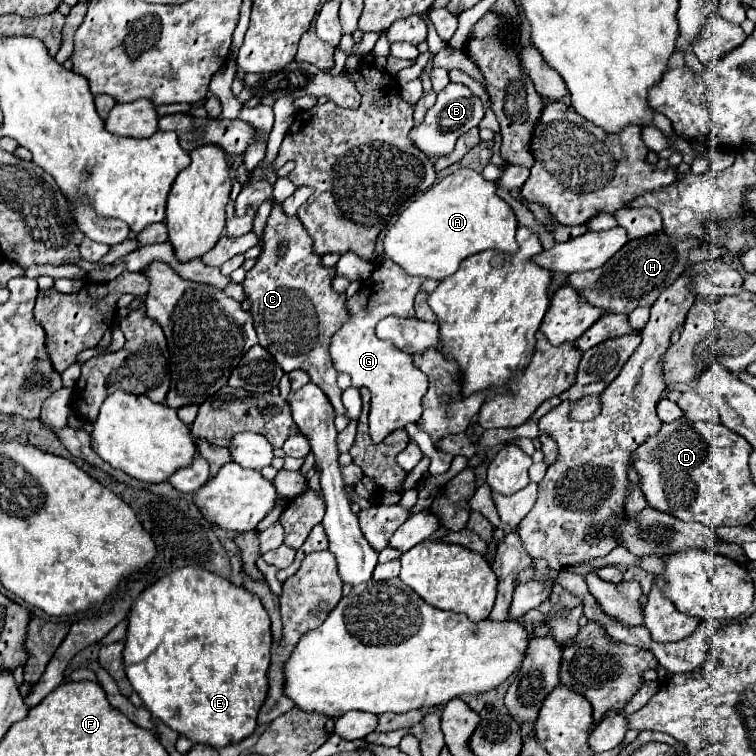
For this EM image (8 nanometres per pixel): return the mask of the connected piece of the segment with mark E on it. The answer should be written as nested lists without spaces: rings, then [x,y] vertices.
[[[182,568],[146,588],[132,606],[124,646],[124,668],[150,714],[192,742],[222,748],[252,736],[260,704],[268,694],[270,616],[248,590],[200,568]]]

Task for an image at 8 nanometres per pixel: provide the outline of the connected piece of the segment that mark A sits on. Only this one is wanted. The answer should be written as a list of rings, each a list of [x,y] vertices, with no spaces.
[[[460,168],[452,172],[450,176],[442,178],[438,184],[430,186],[426,192],[417,196],[398,216],[396,224],[386,232],[384,236],[384,252],[390,260],[394,260],[398,266],[406,270],[410,276],[424,276],[434,280],[444,280],[446,276],[454,274],[460,266],[460,262],[472,254],[484,252],[484,250],[496,250],[504,254],[516,254],[516,228],[518,220],[514,210],[506,200],[498,196],[496,182],[484,180],[480,172]]]

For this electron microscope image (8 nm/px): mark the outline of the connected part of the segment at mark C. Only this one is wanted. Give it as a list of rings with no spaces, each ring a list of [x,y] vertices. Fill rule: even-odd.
[[[278,208],[272,210],[264,228],[264,236],[286,236],[288,250],[278,260],[276,242],[266,242],[256,266],[246,272],[242,282],[260,346],[264,346],[276,358],[284,372],[306,370],[310,380],[328,396],[336,414],[346,414],[346,408],[340,400],[342,390],[336,384],[336,368],[330,358],[330,340],[350,318],[346,296],[332,290],[336,268],[322,266],[320,256],[312,252],[312,240],[308,232],[304,226],[300,226],[296,216],[286,216]]]

